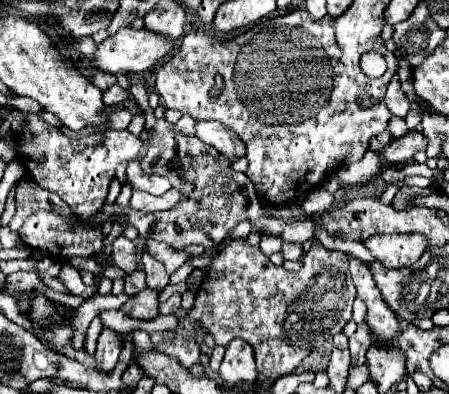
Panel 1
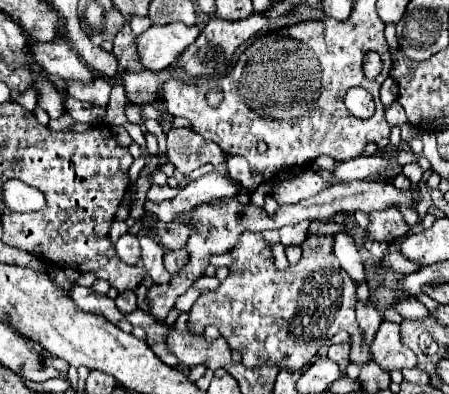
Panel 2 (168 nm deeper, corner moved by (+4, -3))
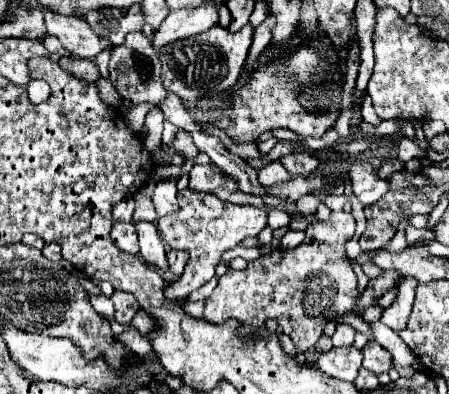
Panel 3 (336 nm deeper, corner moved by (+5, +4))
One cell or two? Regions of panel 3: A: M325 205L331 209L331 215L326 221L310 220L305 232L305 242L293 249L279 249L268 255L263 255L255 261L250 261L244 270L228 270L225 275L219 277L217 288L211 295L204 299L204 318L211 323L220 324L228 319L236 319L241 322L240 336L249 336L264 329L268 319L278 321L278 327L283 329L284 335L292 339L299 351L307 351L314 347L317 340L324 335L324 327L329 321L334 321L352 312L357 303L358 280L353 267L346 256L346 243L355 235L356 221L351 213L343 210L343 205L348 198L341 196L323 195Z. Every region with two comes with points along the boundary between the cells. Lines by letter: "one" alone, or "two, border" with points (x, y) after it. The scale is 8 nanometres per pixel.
A: one

